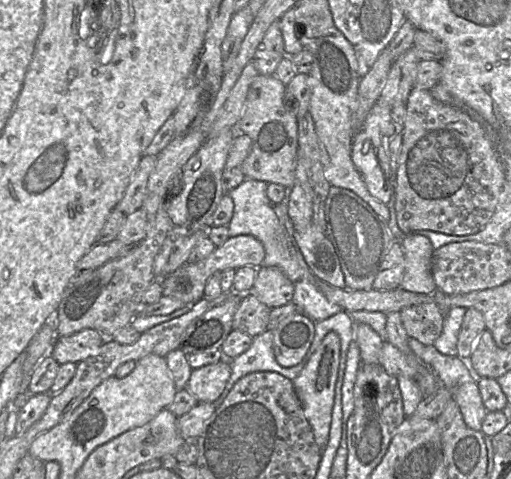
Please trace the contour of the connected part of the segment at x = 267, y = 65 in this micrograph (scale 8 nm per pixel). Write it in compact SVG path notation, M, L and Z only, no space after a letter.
M279 21L273 22L267 29L254 57L253 64L261 75L275 75L280 61L286 56Z

